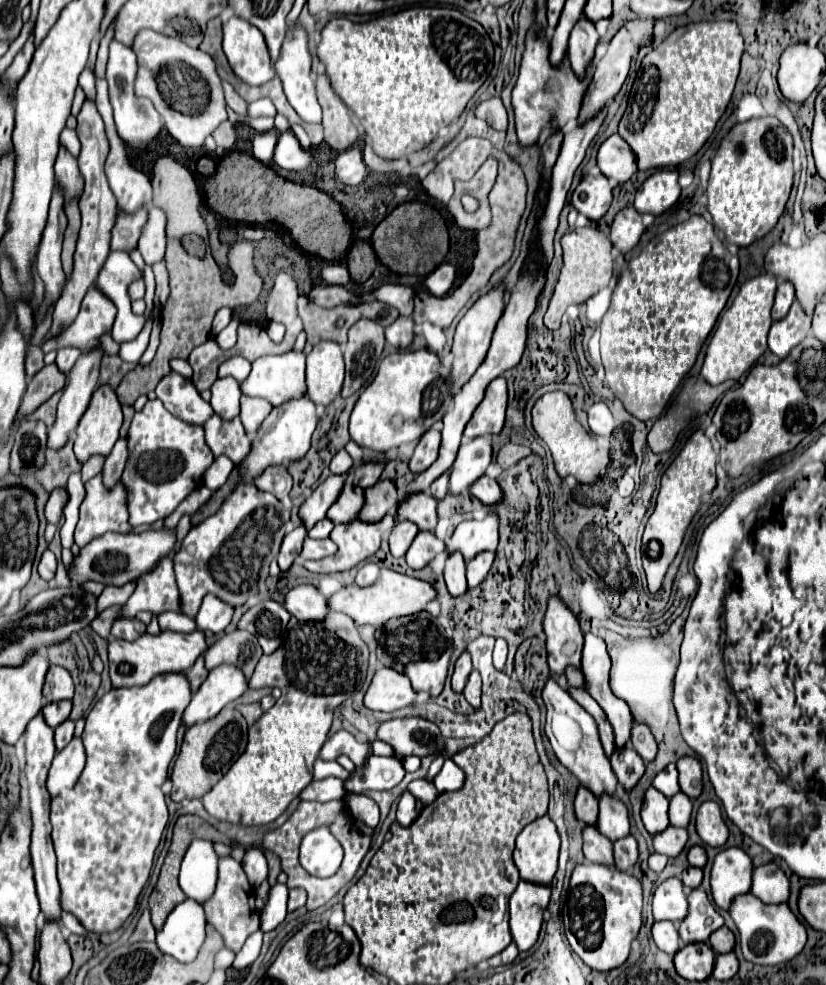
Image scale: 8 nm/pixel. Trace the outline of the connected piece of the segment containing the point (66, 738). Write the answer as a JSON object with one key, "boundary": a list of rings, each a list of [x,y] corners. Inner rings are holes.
{"boundary":[[[66,720],[64,724],[60,724],[56,730],[56,750],[60,752],[62,748],[66,748],[66,744],[72,740],[74,736],[74,722],[72,720]]]}

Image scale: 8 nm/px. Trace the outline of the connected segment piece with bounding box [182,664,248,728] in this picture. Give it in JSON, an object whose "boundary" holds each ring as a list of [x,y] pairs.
{"boundary":[[[230,664],[214,668],[198,688],[198,692],[192,696],[192,702],[184,710],[182,724],[190,728],[200,720],[214,718],[226,704],[238,700],[246,692],[246,688],[248,682],[240,668],[234,668]]]}

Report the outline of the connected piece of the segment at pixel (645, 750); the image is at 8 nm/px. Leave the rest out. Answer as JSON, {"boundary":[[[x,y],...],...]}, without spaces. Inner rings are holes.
{"boundary":[[[634,722],[630,744],[632,744],[632,748],[642,756],[644,762],[654,760],[658,746],[656,746],[656,740],[654,740],[654,736],[652,736],[652,732],[650,732],[650,728],[648,728],[646,724]]]}

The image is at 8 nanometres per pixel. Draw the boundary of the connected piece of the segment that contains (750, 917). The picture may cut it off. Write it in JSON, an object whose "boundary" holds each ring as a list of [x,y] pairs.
{"boundary":[[[740,894],[730,904],[730,916],[740,932],[740,950],[744,958],[752,964],[780,964],[788,962],[806,944],[806,928],[798,922],[798,918],[792,914],[788,904],[766,904],[758,900],[756,896]]]}

